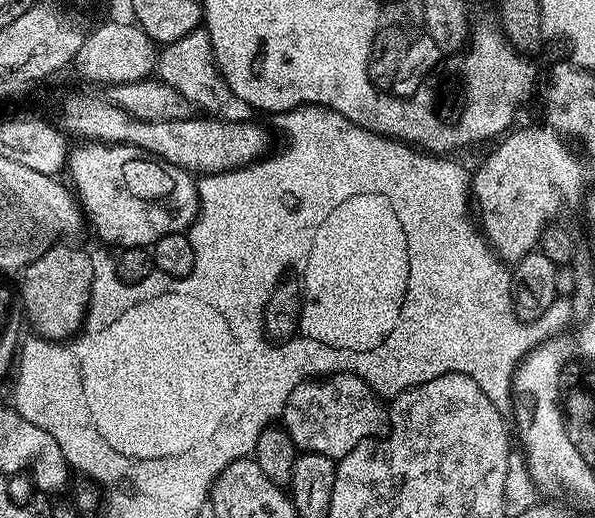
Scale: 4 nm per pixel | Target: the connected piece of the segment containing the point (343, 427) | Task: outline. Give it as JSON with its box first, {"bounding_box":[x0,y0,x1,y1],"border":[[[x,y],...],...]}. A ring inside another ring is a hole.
{"bounding_box":[280,371,384,461],"border":[[[341,371],[335,375],[308,379],[305,383],[296,385],[296,389],[292,389],[292,393],[284,405],[280,423],[292,437],[299,452],[320,453],[324,457],[337,461],[348,453],[352,453],[352,449],[356,449],[356,445],[360,445],[360,441],[377,436],[383,430],[384,403],[360,377],[347,371]]]}

